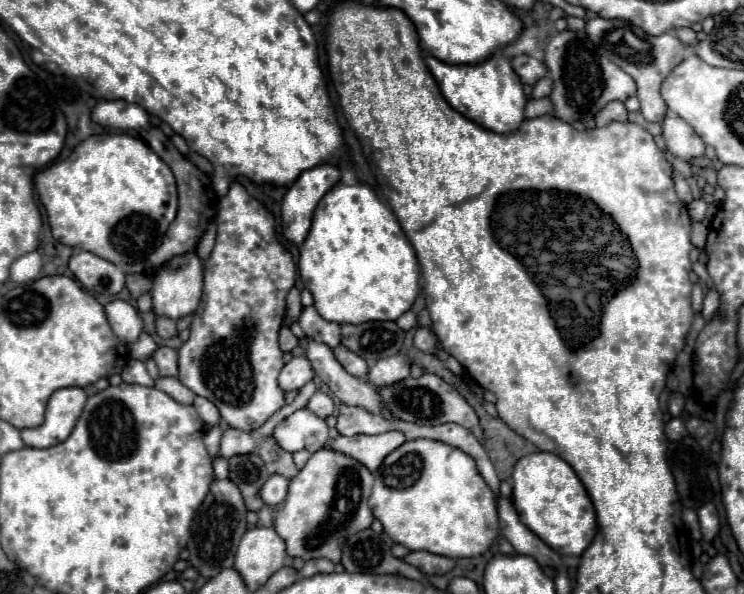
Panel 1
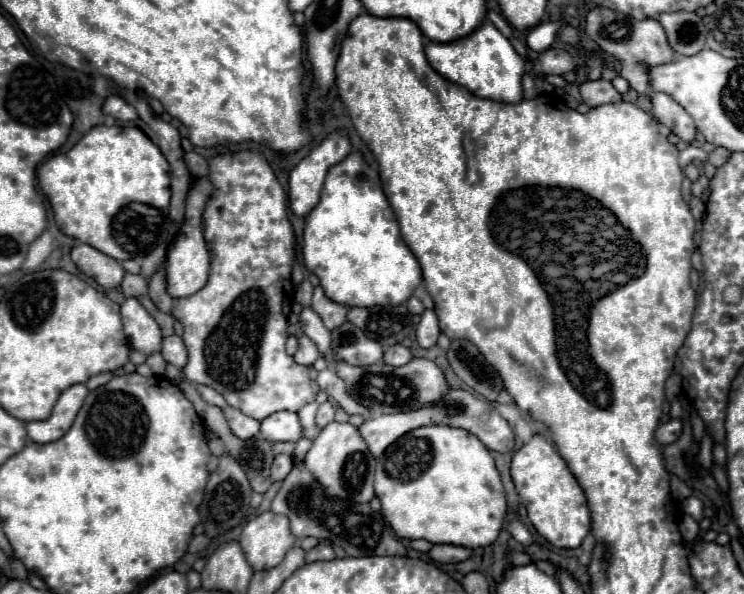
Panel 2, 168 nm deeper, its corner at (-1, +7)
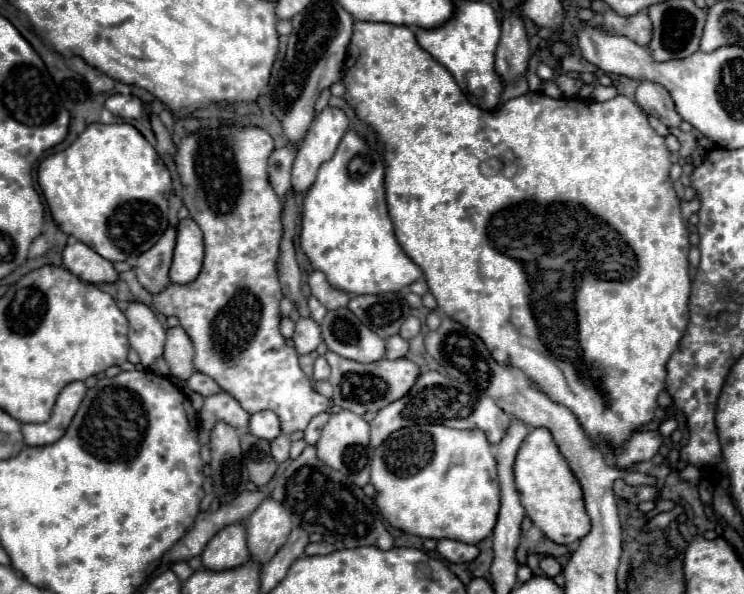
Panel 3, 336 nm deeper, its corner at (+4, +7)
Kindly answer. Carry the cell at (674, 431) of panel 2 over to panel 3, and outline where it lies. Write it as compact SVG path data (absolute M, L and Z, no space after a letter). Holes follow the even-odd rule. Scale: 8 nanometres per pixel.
M636 431L630 441L620 451L616 451L614 465L618 469L628 469L638 461L648 461L658 453L662 443L664 437L660 435L660 431Z

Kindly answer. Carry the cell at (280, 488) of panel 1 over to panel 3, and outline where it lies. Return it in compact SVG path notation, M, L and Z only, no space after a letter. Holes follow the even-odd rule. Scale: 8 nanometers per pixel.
M284 435L276 437L272 441L272 457L274 457L274 461L276 463L288 461L288 453L290 453L290 441L288 441L288 437L284 437Z

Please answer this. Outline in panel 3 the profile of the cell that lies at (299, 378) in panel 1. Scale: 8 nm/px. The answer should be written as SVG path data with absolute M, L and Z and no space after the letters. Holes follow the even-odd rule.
M300 317L296 323L296 333L292 337L296 353L298 355L310 355L316 351L318 343L322 341L320 337L320 325L314 319L304 319Z

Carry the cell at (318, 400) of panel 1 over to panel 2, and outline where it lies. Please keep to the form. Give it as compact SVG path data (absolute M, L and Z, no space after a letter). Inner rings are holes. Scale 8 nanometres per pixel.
M327 401L327 403L323 403L321 407L319 407L319 411L317 411L317 427L325 427L325 425L329 425L331 421L333 421L333 417L335 417L335 409L333 409L333 405Z

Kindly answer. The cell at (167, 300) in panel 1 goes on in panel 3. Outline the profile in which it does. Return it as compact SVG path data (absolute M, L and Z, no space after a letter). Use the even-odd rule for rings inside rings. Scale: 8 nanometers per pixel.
M186 217L178 223L174 261L170 267L170 281L176 285L192 283L202 269L202 259L204 259L202 231L194 223L194 219Z

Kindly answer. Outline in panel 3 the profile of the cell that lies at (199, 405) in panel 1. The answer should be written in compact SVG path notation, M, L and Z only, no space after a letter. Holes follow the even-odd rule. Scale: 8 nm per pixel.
M194 373L190 379L188 379L188 387L196 393L200 393L202 397L210 397L210 395L216 395L220 393L220 387L216 385L216 381L212 381L210 377L202 375L202 373Z

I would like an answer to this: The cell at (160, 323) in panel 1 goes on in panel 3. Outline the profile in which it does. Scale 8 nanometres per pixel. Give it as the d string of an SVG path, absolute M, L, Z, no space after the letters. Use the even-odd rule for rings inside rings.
M170 227L166 233L160 237L160 241L146 253L138 257L136 263L136 275L140 285L156 295L162 293L168 287L168 271L172 263L172 251L174 251L174 239L176 239L176 229Z

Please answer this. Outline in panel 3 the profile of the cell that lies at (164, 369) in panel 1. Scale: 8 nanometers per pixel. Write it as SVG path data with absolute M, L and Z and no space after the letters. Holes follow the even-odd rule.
M182 327L168 329L166 347L164 347L164 361L170 367L170 377L186 381L194 373L192 357L194 357L192 341L184 333L184 329Z

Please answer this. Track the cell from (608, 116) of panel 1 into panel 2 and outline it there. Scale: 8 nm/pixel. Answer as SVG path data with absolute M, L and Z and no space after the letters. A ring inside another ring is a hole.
M601 79L599 81L583 81L579 85L579 93L581 93L581 99L589 107L621 101L621 95L615 91L615 87L609 81L601 81Z

